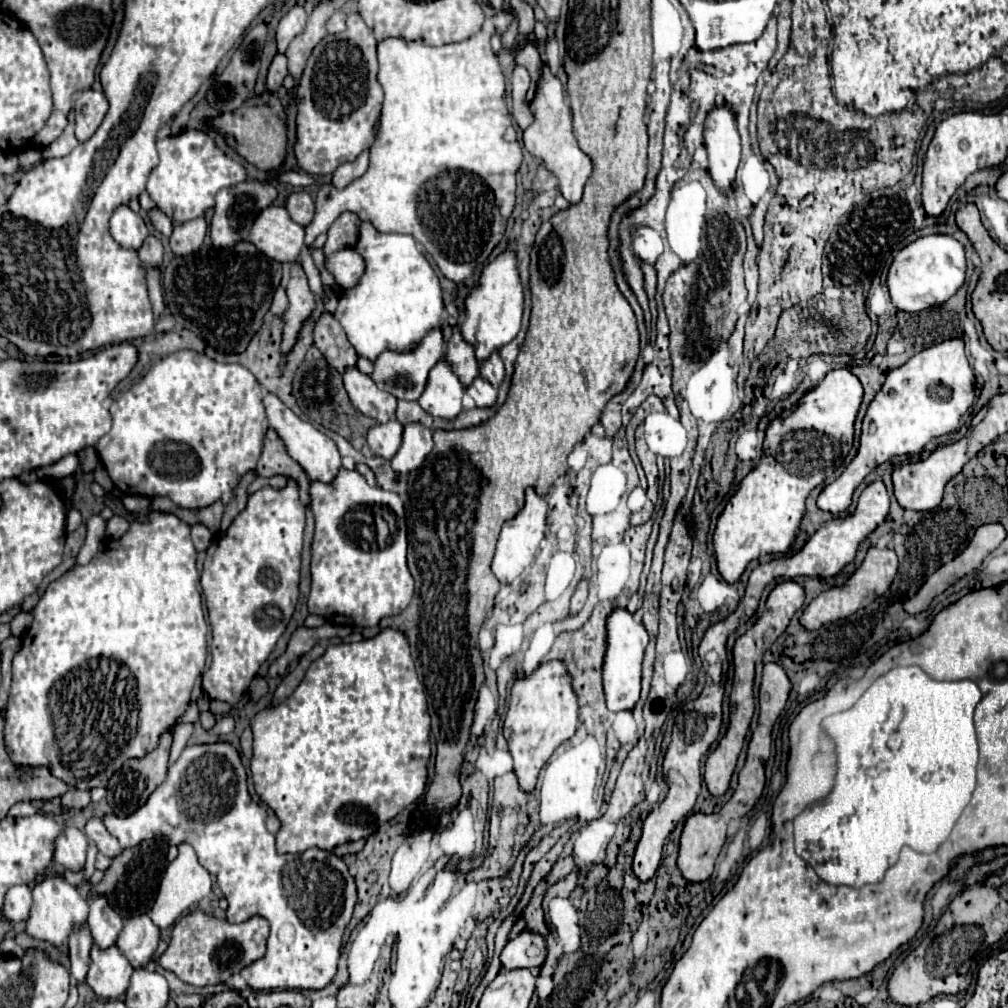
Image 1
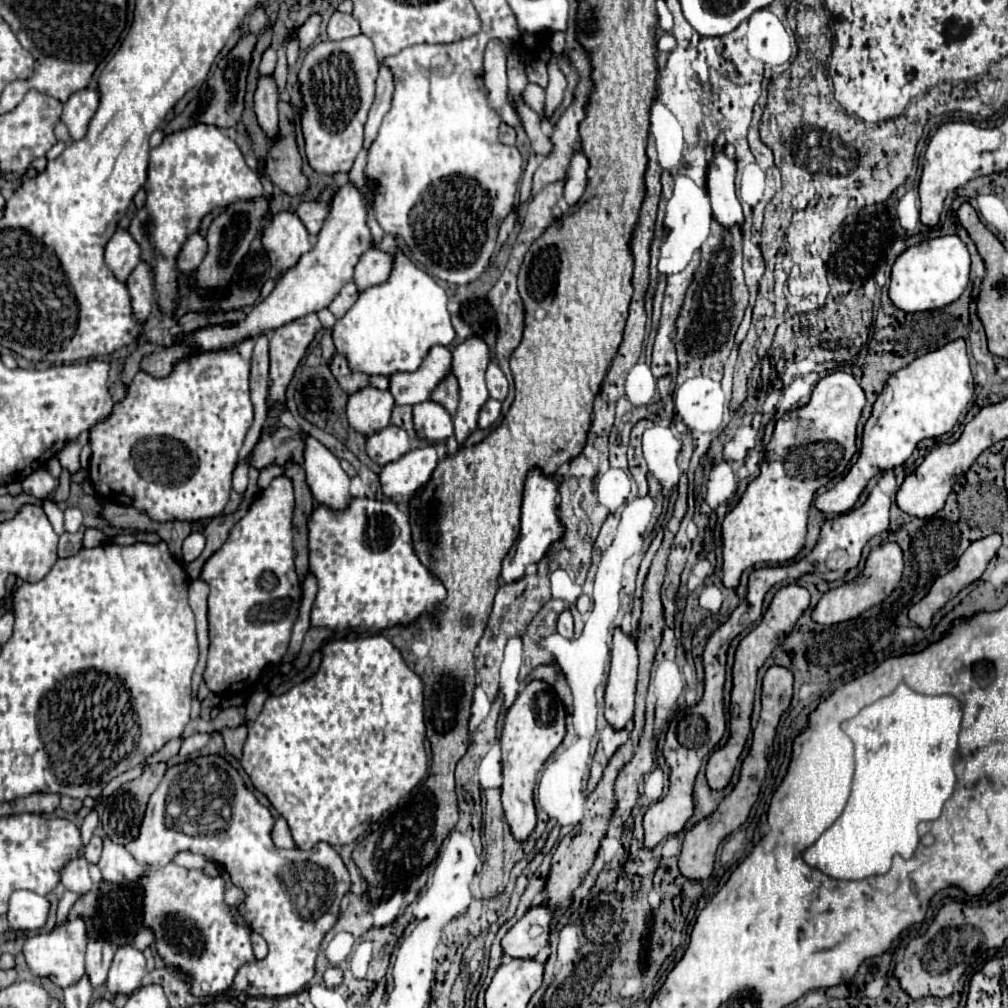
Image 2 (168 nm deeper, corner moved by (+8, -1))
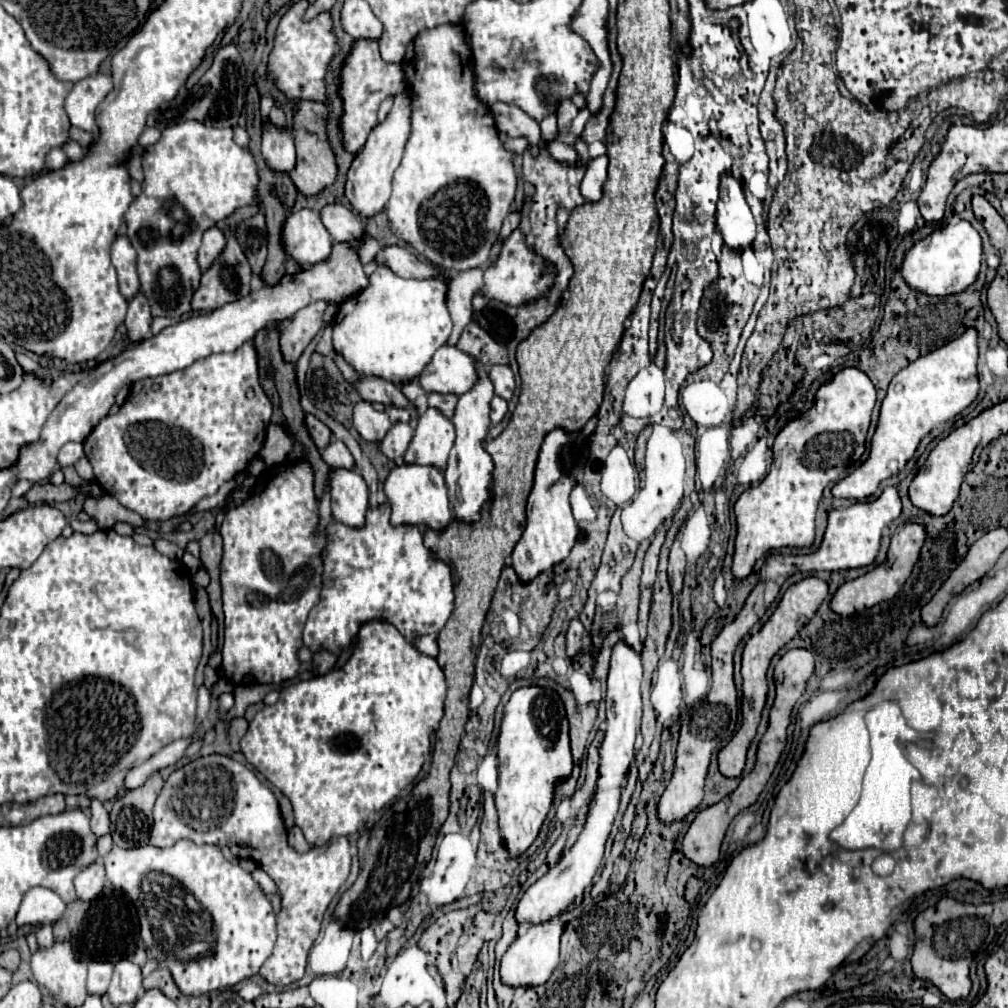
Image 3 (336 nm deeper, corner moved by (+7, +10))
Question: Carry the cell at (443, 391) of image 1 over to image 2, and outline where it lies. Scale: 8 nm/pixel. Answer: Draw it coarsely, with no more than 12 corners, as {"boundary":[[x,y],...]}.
{"boundary":[[432,399],[414,405],[414,427],[426,443],[454,433],[450,413]]}

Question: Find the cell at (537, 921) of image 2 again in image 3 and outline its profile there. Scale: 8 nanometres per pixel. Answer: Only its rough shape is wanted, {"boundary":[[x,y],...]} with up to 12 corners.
{"boundary":[[611,656],[607,732],[575,844],[523,894],[543,922],[591,884],[611,834],[641,722],[641,658]]}

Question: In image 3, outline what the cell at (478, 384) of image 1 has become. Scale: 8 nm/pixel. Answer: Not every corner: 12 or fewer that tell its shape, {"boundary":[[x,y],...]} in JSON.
{"boundary":[[493,396],[491,424],[499,424],[507,414],[507,402]]}

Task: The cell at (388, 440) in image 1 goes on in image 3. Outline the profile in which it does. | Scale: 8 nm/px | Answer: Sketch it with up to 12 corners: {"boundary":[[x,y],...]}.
{"boundary":[[397,422],[379,446],[399,460],[411,444],[415,428]]}

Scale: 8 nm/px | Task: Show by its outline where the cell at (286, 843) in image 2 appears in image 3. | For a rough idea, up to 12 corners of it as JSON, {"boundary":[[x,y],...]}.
{"boundary":[[297,826],[289,830],[289,846],[297,852],[307,852],[305,842]]}

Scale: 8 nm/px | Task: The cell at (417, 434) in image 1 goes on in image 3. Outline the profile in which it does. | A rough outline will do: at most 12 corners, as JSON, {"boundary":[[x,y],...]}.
{"boundary":[[433,466],[385,480],[391,524],[445,530],[447,486]]}

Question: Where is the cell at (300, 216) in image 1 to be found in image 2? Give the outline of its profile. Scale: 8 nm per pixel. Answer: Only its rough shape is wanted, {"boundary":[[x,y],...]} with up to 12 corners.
{"boundary":[[304,201],[296,215],[316,237],[326,215],[328,205],[318,201]]}

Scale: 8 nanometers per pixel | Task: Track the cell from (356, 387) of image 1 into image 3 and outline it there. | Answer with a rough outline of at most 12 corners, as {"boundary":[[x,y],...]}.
{"boundary":[[361,400],[353,426],[363,440],[379,444],[391,428],[385,412]]}

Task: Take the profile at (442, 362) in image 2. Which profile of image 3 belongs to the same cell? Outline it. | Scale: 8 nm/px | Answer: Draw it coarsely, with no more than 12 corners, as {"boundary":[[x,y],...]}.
{"boundary":[[441,346],[419,376],[429,392],[465,394],[479,380],[475,358]]}

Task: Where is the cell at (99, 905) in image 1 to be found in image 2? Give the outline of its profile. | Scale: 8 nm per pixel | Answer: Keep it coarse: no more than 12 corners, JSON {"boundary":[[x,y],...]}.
{"boundary":[[106,939],[88,941],[86,973],[92,987],[106,983],[114,947]]}

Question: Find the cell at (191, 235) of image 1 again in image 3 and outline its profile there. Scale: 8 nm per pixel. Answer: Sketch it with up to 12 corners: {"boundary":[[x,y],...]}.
{"boundary":[[219,228],[203,234],[199,248],[201,270],[211,268],[227,244]]}

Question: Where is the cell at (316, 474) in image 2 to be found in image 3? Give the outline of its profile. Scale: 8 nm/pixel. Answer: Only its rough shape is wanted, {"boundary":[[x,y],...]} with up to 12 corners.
{"boundary":[[331,472],[333,518],[363,528],[369,490],[361,474]]}

